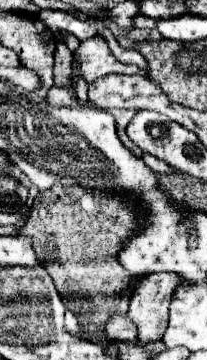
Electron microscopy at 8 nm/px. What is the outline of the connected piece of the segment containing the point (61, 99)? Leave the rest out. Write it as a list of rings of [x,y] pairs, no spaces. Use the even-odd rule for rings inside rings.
[[[56,86],[50,88],[46,100],[50,102],[50,106],[68,106],[68,108],[74,108],[78,104],[78,100],[72,98],[66,88],[56,88]]]

